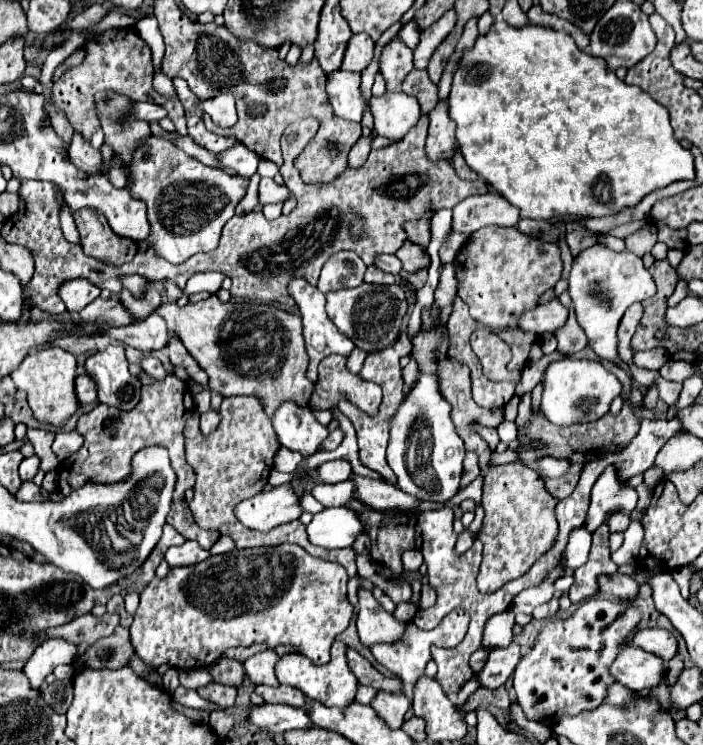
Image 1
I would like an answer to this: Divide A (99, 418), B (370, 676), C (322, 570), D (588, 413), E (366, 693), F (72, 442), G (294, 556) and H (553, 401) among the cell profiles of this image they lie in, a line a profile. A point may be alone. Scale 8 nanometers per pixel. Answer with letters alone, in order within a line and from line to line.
A
B
C G
D H
E
F

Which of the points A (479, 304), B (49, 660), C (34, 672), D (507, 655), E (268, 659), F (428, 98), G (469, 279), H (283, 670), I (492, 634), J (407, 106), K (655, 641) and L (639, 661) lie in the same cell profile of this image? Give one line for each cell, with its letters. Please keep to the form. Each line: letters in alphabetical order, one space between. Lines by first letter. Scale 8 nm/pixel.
A G
B C
D
E
F
H
I
J
K
L

